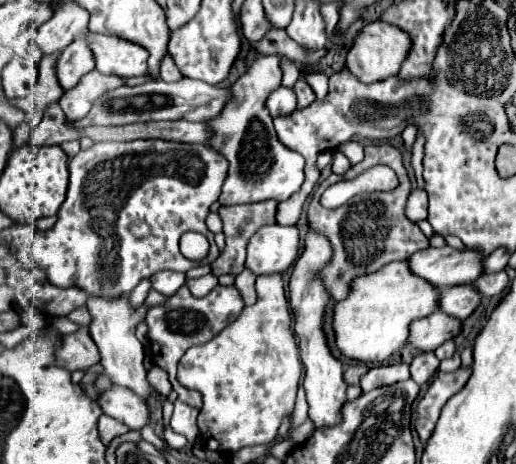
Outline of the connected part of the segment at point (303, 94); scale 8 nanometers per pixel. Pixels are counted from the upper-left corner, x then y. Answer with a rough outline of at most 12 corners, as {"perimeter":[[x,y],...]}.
{"perimeter":[[303,77],[295,83],[299,109],[315,101],[313,89]]}

